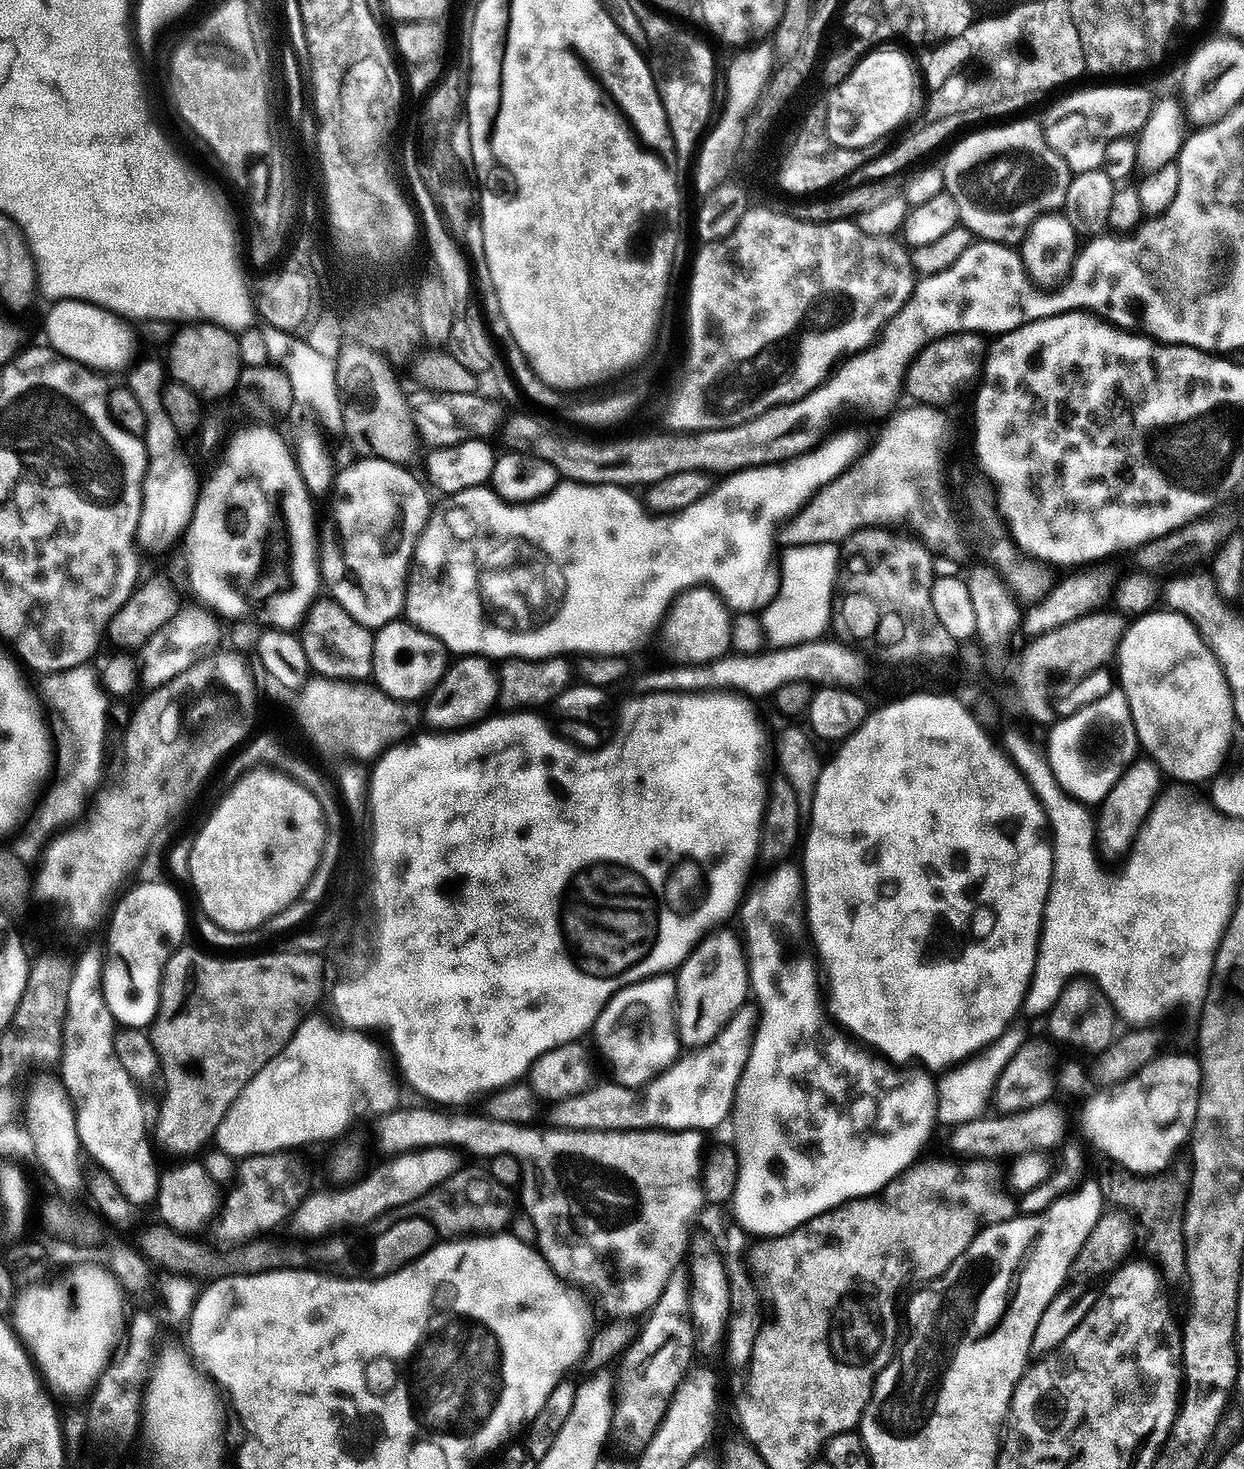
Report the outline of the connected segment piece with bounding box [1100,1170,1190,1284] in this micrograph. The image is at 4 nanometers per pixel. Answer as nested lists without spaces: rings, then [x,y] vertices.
[[[1170,1170],[1151,1177],[1140,1177],[1135,1173],[1117,1172],[1101,1177],[1101,1188],[1105,1201],[1138,1218],[1144,1236],[1144,1248],[1148,1257],[1161,1273],[1165,1283],[1183,1283],[1187,1279],[1185,1270],[1184,1215],[1187,1212],[1189,1177]]]

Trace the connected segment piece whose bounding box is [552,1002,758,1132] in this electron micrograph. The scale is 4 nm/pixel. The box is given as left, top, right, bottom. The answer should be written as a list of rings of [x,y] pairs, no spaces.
[[[746,1002],[708,1044],[685,1051],[666,1071],[659,1072],[643,1088],[627,1088],[615,1082],[597,1083],[577,1096],[559,1101],[552,1114],[556,1119],[555,1127],[589,1128],[603,1132],[645,1128],[681,1132],[691,1128],[709,1130],[718,1127],[727,1118],[728,1111],[733,1111],[736,1087],[748,1061],[757,1023],[757,1005]]]

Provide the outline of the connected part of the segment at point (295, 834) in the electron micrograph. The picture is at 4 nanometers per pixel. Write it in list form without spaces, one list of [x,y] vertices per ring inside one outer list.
[[[259,766],[244,773],[241,778],[231,785],[233,787],[216,804],[216,809],[208,816],[208,821],[200,828],[200,833],[190,840],[189,850],[189,874],[188,880],[192,888],[196,891],[196,900],[200,903],[200,908],[205,917],[212,919],[218,926],[224,927],[228,931],[250,931],[252,929],[263,929],[268,923],[268,919],[276,916],[284,910],[286,906],[295,904],[297,898],[302,894],[304,887],[310,882],[310,878],[316,872],[316,867],[320,865],[320,857],[324,850],[324,816],[325,809],[321,808],[316,800],[316,795],[310,790],[306,790],[291,776],[283,771],[275,772],[275,767]]]

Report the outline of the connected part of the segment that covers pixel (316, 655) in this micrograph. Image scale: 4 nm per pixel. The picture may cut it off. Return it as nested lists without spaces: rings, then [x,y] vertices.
[[[320,598],[308,610],[308,615],[302,625],[300,641],[306,650],[309,669],[317,677],[364,682],[373,675],[373,635],[373,629],[362,626],[354,618],[350,618],[350,614],[346,614],[346,610],[342,610],[342,606],[335,600]]]

